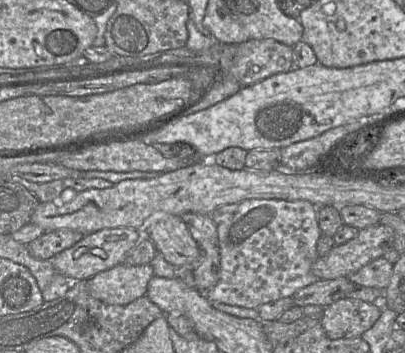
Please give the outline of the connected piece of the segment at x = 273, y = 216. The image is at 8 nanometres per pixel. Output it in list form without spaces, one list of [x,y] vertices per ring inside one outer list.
[[[246,199],[216,208],[211,218],[217,226],[219,247],[219,280],[207,292],[203,292],[210,302],[220,302],[244,308],[257,309],[259,306],[285,297],[292,297],[298,290],[320,280],[312,272],[312,265],[319,258],[317,241],[322,235],[317,220],[317,206],[306,200],[287,201],[281,199]]]

